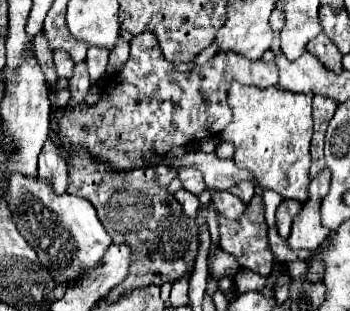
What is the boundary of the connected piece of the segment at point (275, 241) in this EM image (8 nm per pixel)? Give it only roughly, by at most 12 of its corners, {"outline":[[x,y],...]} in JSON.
{"outline":[[269,228],[269,246],[281,264],[291,260],[307,260],[315,252],[297,252],[277,234]]}

